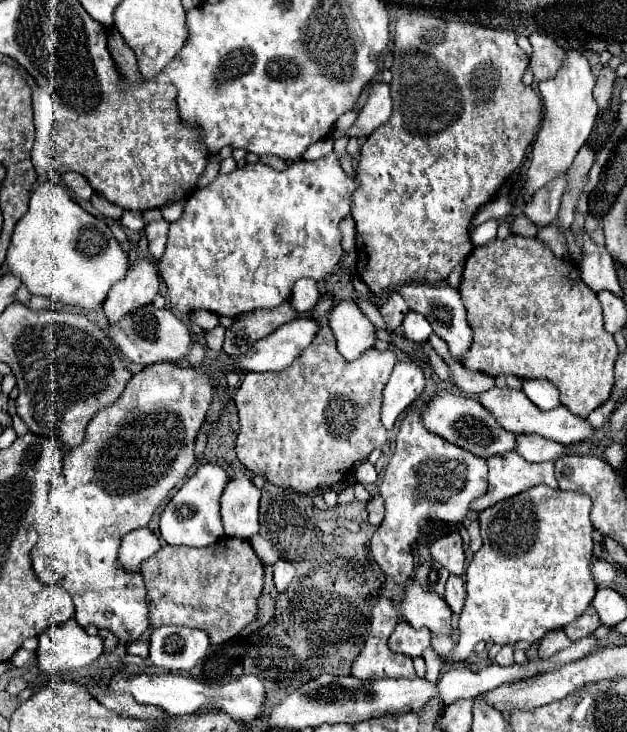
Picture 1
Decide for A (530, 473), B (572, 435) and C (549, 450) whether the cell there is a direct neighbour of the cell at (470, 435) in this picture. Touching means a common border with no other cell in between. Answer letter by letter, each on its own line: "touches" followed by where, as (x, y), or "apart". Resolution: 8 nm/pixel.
A: touches (499, 454)
B: touches (494, 418)
C: touches (514, 442)

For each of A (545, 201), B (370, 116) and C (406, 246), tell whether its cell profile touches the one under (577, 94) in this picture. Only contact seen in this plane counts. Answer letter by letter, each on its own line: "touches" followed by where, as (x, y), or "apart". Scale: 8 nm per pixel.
A: touches (545, 184)
B: apart
C: touches (541, 118)

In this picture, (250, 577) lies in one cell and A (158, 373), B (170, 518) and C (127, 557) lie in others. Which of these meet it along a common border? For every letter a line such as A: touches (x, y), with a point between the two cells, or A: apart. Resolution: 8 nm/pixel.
A: touches (145, 597)
B: touches (193, 546)
C: touches (149, 557)

